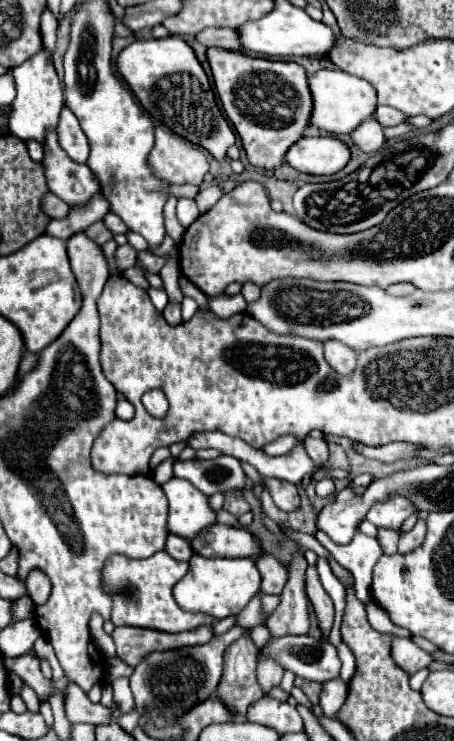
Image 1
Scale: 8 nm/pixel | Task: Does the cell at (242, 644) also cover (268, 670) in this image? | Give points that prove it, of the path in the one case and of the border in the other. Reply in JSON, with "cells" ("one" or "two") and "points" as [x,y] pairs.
{"cells":"two","points":[[258,659],[257,680],[259,681],[259,684],[261,685],[263,692],[267,694]]}

